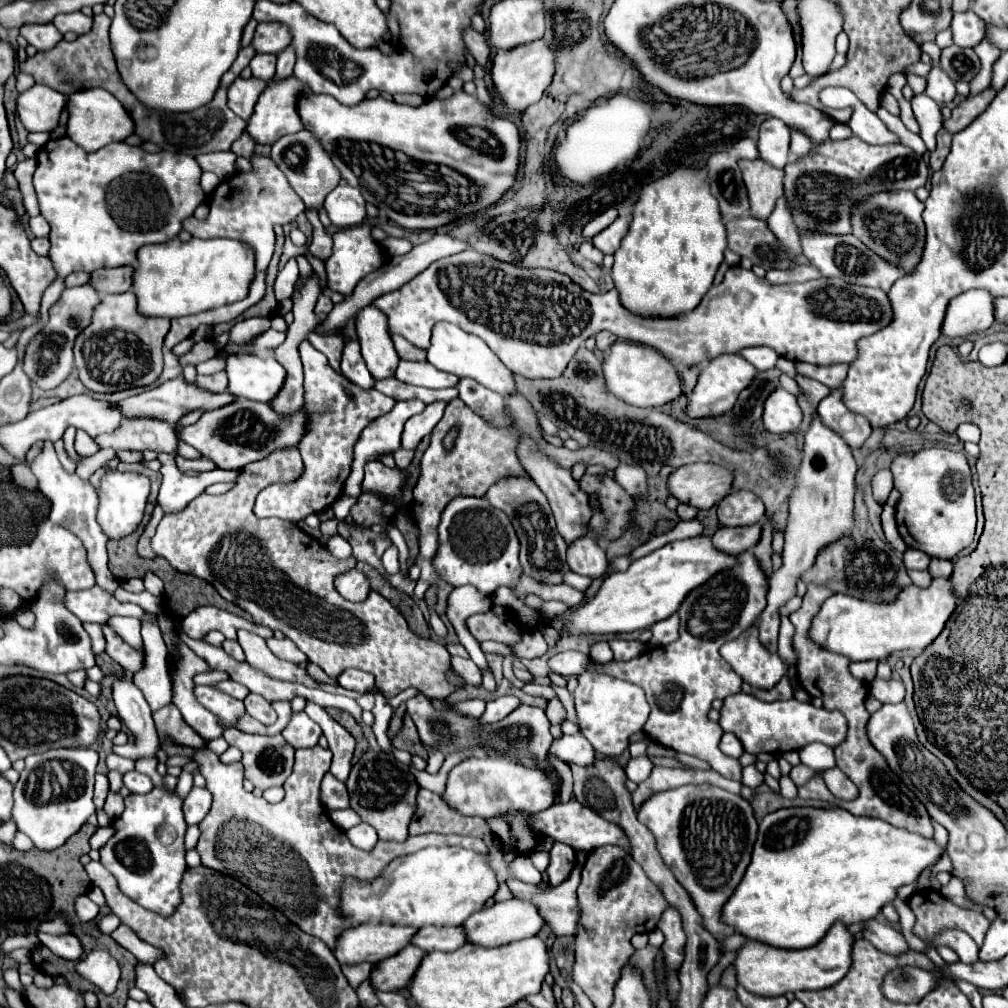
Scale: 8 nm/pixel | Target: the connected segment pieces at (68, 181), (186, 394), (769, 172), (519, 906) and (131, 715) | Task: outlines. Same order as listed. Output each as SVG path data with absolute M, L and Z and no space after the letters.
M60 137L50 139L38 151L36 161L38 167L34 173L34 189L40 203L40 213L50 223L52 247L48 257L52 259L58 277L66 277L74 271L92 273L102 267L134 265L136 251L142 245L166 243L174 239L182 231L182 221L190 217L206 197L200 187L200 165L192 155L180 155L176 151L148 153L142 147L132 147L128 143L110 143L94 153L88 153L72 139Z
M176 377L176 379L170 379L166 383L162 383L160 387L156 389L150 389L150 391L144 391L140 395L134 395L134 397L128 397L124 401L120 401L120 411L122 415L132 415L132 417L154 417L154 419L164 419L168 423L176 423L182 415L190 413L190 411L196 411L196 409L202 409L202 411L214 411L214 409L220 409L220 407L226 407L228 403L234 403L238 397L234 397L232 393L224 391L224 393L212 393L212 391L206 391L202 387L198 387L196 383L188 383L184 377Z
M740 159L742 177L750 197L750 215L758 219L768 219L774 211L776 199L782 195L782 177L784 171L776 169L758 159Z
M510 899L510 901L494 903L492 907L484 907L482 911L472 913L468 921L464 923L464 929L468 933L468 943L476 943L482 947L498 947L498 945L506 945L524 937L532 937L544 925L546 925L544 917L540 915L534 903L522 901L522 899Z
M116 679L114 703L116 703L117 715L136 738L128 741L126 745L114 747L114 753L120 757L128 757L132 761L144 757L156 757L156 751L160 749L160 741L154 729L152 711L142 691L128 679Z

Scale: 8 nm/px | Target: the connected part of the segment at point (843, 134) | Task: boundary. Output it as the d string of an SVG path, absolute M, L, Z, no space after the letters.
M835 123L831 128L829 137L832 140L843 140L852 135L852 130L847 124Z

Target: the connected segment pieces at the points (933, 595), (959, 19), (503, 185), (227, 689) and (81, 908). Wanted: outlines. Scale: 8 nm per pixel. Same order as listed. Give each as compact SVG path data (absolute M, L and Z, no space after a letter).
M942 577L934 579L930 583L930 587L926 587L926 589L916 587L916 585L904 587L904 591L900 591L898 599L892 601L892 603L876 603L876 601L866 601L866 599L852 599L850 595L836 593L822 605L820 613L814 617L810 637L818 645L828 647L834 653L846 655L852 661L868 661L868 659L882 661L894 651L906 651L906 649L924 651L940 635L940 631L944 629L944 623L950 619L954 609L956 609L954 587L952 587L950 579L942 579Z
M972 9L954 13L950 29L952 41L958 47L976 47L984 39L984 21Z
M453 76L447 84L454 89L452 97L432 99L420 107L400 105L382 97L364 99L358 105L348 107L330 95L308 93L300 99L298 113L304 129L322 141L322 147L340 169L342 179L346 179L348 185L358 187L362 197L378 207L380 213L404 229L438 229L454 223L462 215L472 215L472 211L494 205L516 185L516 173L522 161L520 129L512 121L498 117L474 95L464 93L460 78Z
M232 679L220 681L216 687L218 687L220 691L224 691L224 693L236 697L236 699L244 699L244 697L246 697L246 687L240 685L240 683L236 683L236 681L232 681Z
M80 895L80 897L76 899L76 913L78 913L80 917L96 917L96 915L98 915L98 905L94 905L94 903L88 899L88 895Z

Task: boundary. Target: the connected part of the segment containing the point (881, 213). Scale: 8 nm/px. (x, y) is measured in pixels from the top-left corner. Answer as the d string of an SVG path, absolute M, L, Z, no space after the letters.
M882 191L880 195L868 195L868 199L852 211L852 235L908 275L914 271L916 263L920 263L920 253L924 251L926 229L922 211L924 203L918 201L912 191Z

